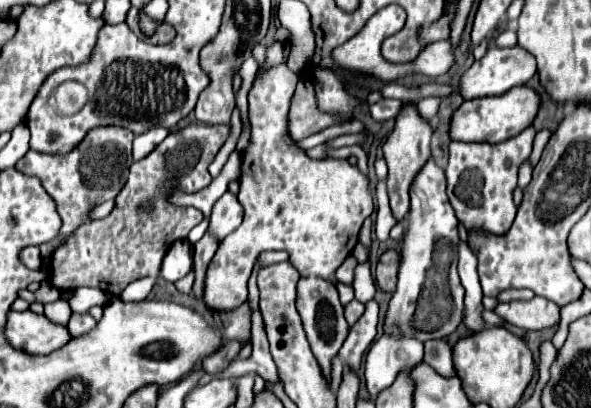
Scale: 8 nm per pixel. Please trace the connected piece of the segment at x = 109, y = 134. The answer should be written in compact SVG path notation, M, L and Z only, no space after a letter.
M116 125L94 127L70 153L60 155L60 153L28 151L16 163L18 171L26 175L34 175L42 181L46 193L56 203L58 215L62 217L60 235L48 245L40 245L44 259L48 259L52 249L64 243L64 239L68 239L68 235L76 231L76 227L86 223L86 215L92 207L96 207L98 203L110 201L120 193L120 187L124 187L126 177L128 177L126 165L132 165L132 139L134 139L134 133L124 127L116 127Z

